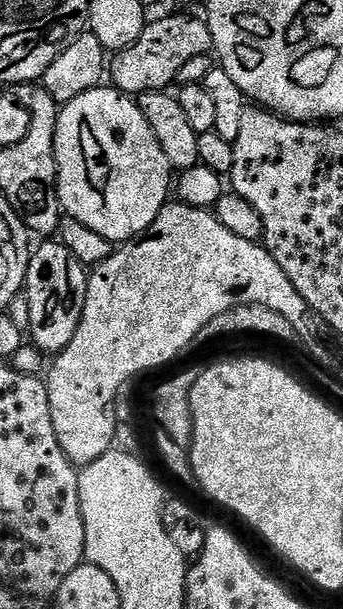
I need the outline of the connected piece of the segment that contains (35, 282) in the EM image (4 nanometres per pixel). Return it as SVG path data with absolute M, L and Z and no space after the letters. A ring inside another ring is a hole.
M41 242L32 249L29 269L25 275L23 295L31 310L31 322L27 333L28 339L46 354L61 352L75 338L87 298L89 272L67 246L60 242Z

